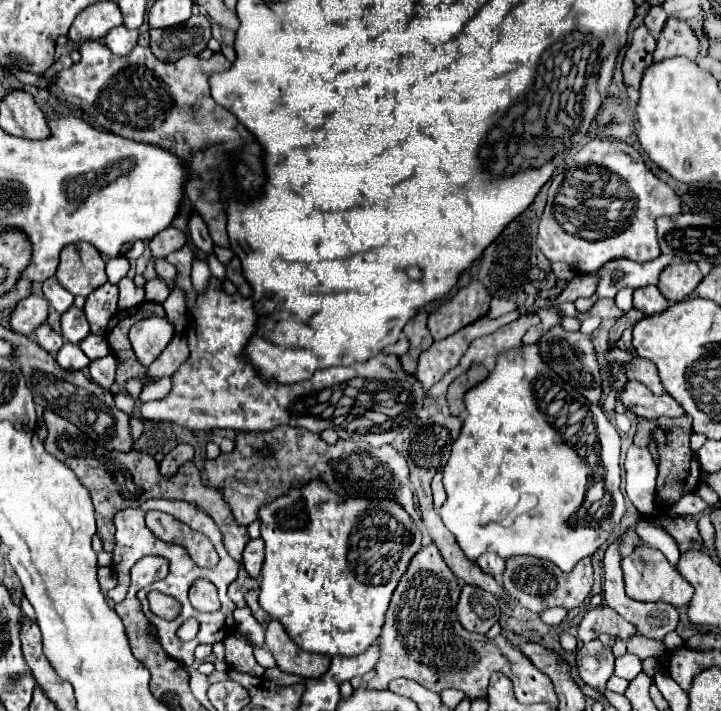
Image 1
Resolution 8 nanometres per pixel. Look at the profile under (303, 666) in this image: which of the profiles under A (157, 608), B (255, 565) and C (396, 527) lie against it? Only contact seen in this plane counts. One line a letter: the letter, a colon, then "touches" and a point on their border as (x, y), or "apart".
A: apart
B: apart
C: touches (295, 642)

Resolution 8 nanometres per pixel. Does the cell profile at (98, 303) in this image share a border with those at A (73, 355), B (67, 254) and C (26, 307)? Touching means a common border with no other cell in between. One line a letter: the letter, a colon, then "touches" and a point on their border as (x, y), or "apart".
A: apart
B: touches (97, 287)
C: apart

